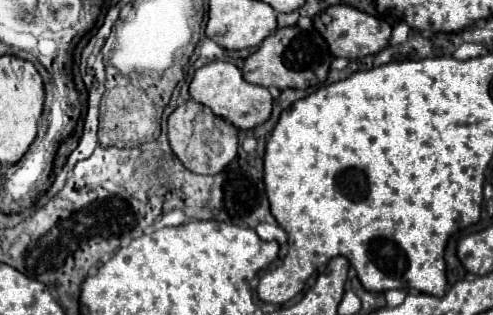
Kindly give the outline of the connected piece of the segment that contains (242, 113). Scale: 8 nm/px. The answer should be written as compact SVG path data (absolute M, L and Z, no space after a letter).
M215 60L195 70L195 76L189 84L189 94L191 94L191 100L211 108L215 116L227 120L237 130L255 130L257 126L267 122L273 108L273 98L267 88L245 82L237 66L233 66L231 62L221 62L221 60Z

